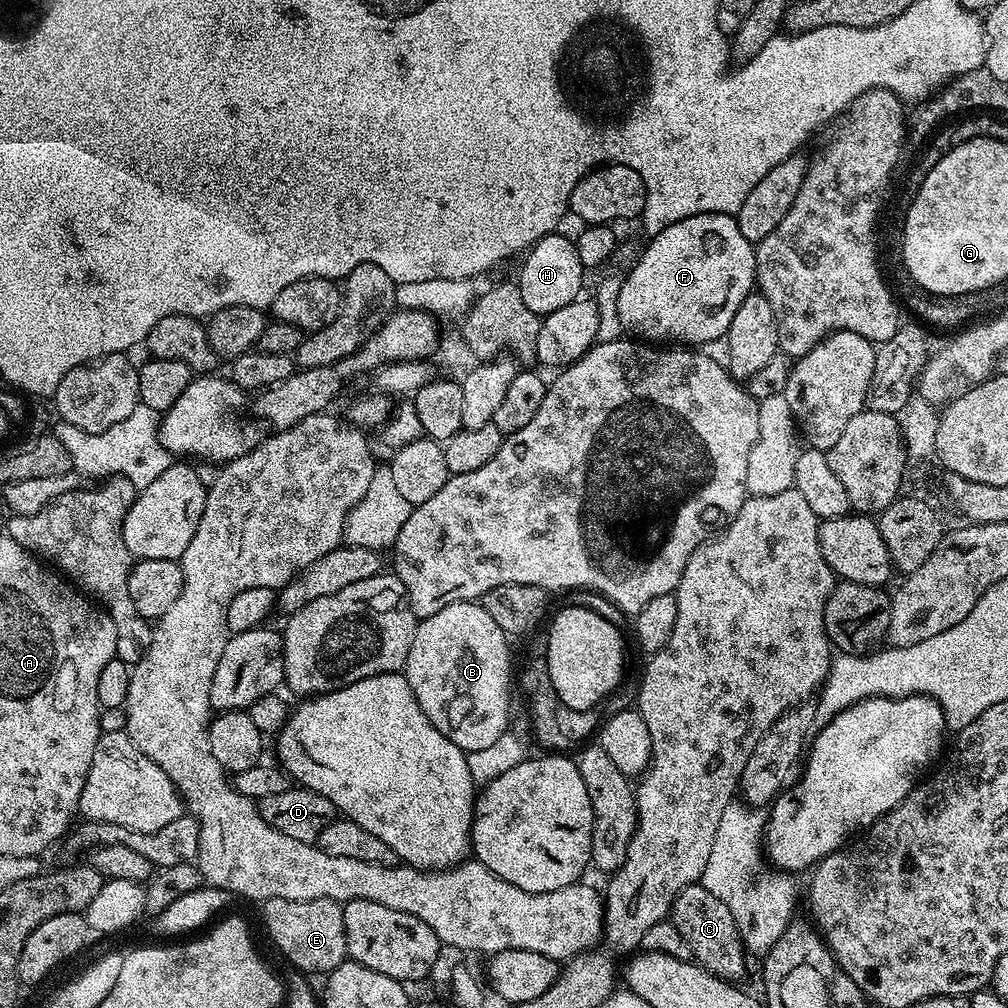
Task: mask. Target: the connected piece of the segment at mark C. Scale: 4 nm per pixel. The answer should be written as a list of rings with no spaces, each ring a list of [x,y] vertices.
[[[697,882],[686,886],[686,890],[678,894],[678,898],[672,903],[670,919],[678,934],[686,938],[686,946],[690,946],[695,963],[720,980],[740,982],[748,968],[749,957],[746,955],[744,940],[740,936],[734,914],[730,906],[726,906],[726,902],[714,898],[710,890]]]

